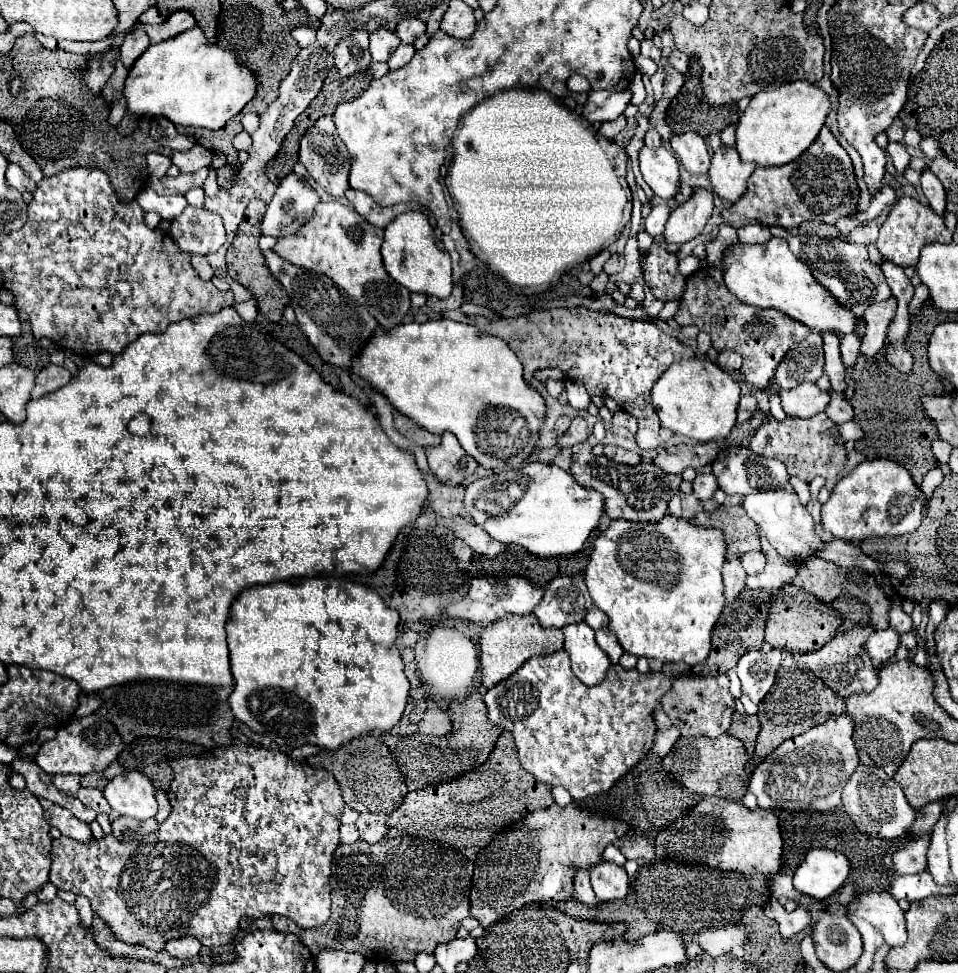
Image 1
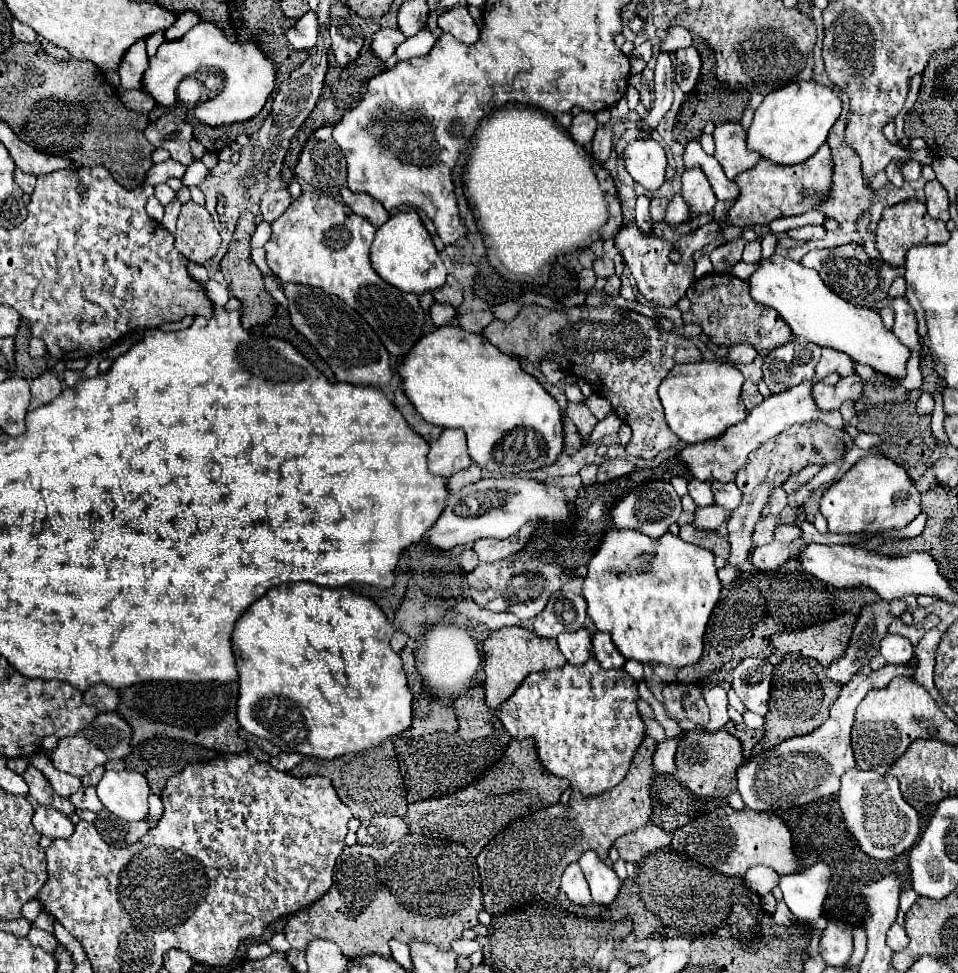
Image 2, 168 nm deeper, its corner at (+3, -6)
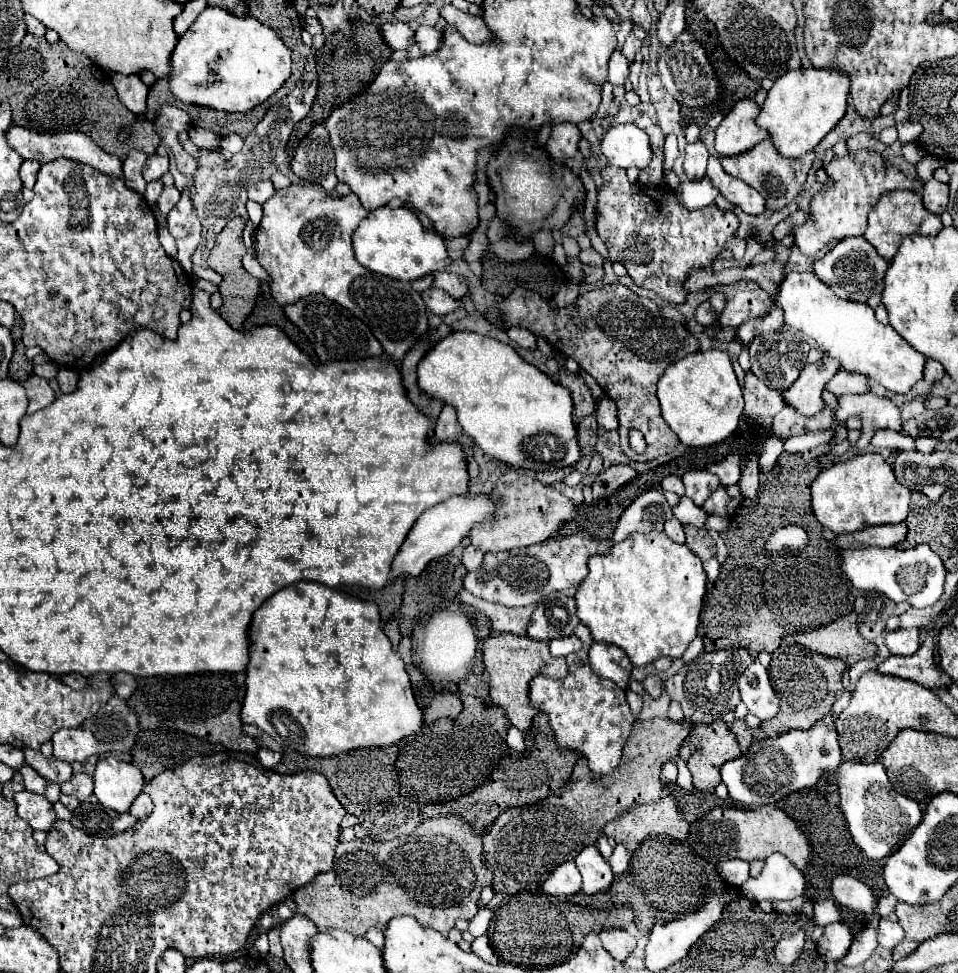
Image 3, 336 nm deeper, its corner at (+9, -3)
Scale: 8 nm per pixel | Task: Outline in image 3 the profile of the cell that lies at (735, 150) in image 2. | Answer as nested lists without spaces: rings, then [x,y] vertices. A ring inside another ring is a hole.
[[[753,99],[739,101],[729,115],[723,117],[721,125],[715,131],[715,149],[719,157],[735,157],[747,153],[759,141],[767,139],[767,133],[755,125],[759,107]]]

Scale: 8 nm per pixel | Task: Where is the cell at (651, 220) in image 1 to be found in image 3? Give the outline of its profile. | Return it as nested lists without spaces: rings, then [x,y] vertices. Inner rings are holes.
[[[707,177],[701,181],[683,181],[675,189],[675,193],[679,197],[679,205],[685,205],[685,209],[691,209],[691,211],[711,205],[715,201],[715,197],[719,195],[719,191],[713,189],[713,185]]]

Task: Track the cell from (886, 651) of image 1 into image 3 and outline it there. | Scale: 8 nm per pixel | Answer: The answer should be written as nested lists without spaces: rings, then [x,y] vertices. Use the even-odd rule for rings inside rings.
[[[897,629],[885,635],[885,645],[893,655],[913,655],[919,649],[919,629]]]

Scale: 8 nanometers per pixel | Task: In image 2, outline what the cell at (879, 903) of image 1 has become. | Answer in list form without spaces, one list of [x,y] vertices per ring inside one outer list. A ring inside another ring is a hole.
[[[895,922],[895,924],[889,928],[889,932],[887,932],[887,946],[893,948],[893,952],[899,952],[899,950],[903,950],[907,944],[909,944],[909,938],[907,938],[907,934],[905,934],[905,928]]]

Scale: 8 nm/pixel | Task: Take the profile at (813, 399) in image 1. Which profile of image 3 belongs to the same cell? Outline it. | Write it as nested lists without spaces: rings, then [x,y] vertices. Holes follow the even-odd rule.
[[[839,369],[839,373],[835,373],[835,377],[825,385],[825,389],[837,397],[849,395],[849,393],[867,393],[869,391],[865,375],[851,373],[845,369]]]

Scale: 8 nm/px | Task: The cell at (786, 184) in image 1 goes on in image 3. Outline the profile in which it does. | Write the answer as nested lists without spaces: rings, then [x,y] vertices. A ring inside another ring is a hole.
[[[765,139],[747,153],[729,157],[729,159],[721,159],[721,165],[731,177],[737,177],[737,179],[745,181],[747,185],[751,185],[753,189],[757,189],[765,197],[765,209],[779,211],[779,209],[787,207],[803,191],[803,183],[813,165],[815,153],[811,151],[799,159],[785,159],[785,157],[779,157],[775,147],[771,147],[771,145],[773,143],[769,139]]]

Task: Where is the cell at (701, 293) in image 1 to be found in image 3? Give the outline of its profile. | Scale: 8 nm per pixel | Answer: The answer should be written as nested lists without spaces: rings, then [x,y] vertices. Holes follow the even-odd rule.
[[[739,281],[733,285],[717,285],[709,289],[711,295],[725,293],[725,309],[721,313],[721,327],[737,329],[743,321],[763,317],[771,311],[771,299],[753,281]]]

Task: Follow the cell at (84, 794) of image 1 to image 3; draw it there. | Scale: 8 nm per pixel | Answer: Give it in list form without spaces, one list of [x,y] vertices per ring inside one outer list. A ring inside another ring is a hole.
[[[87,773],[73,775],[71,781],[61,785],[61,793],[69,795],[69,797],[77,797],[79,801],[85,801],[93,795],[93,779]]]

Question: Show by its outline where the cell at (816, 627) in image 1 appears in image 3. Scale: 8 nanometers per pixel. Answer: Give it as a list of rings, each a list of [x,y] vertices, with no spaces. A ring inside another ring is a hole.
[[[855,613],[849,617],[839,617],[839,621],[819,629],[795,633],[793,639],[799,645],[807,645],[807,649],[815,653],[823,653],[823,657],[839,657],[849,667],[875,655],[875,645],[867,643],[857,631]]]

